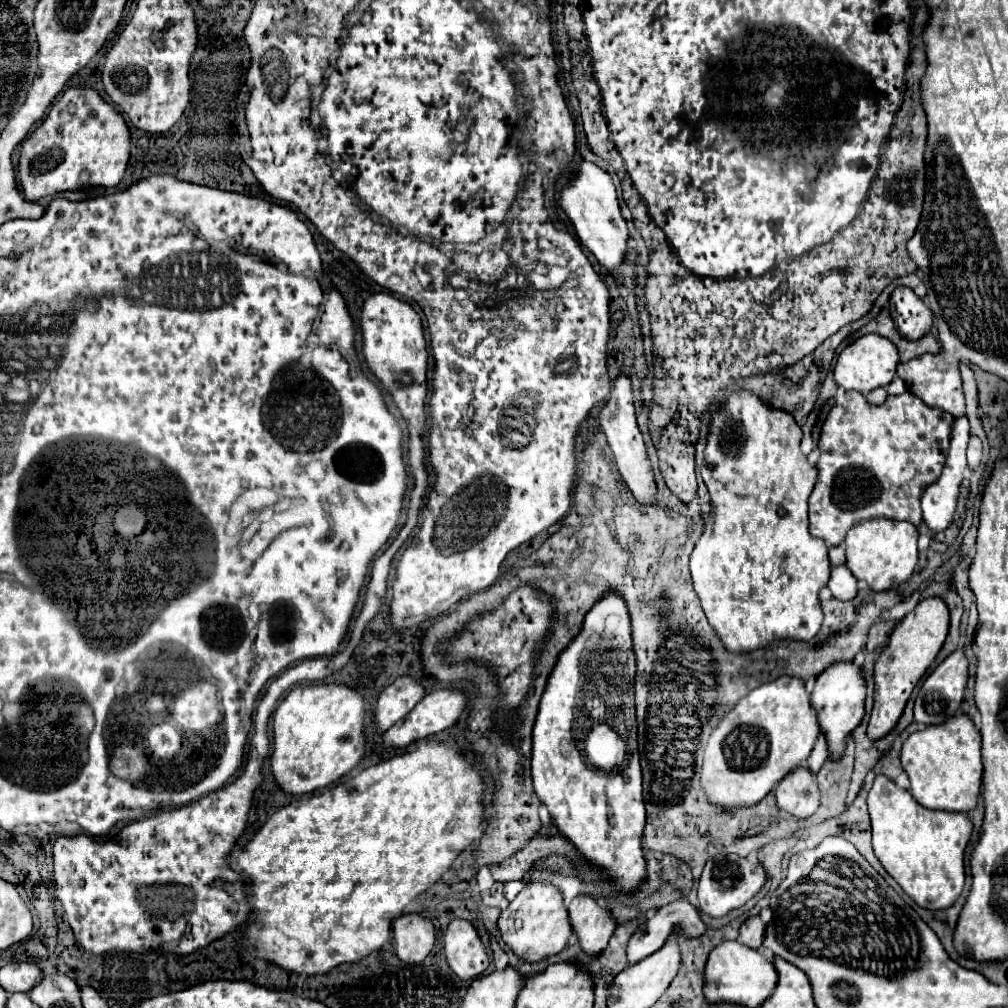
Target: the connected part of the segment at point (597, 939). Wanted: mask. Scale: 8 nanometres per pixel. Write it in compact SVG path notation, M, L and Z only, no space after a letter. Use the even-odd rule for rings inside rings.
M590 895L574 897L568 905L568 913L582 949L588 955L598 955L614 933L616 921L612 913L602 909Z

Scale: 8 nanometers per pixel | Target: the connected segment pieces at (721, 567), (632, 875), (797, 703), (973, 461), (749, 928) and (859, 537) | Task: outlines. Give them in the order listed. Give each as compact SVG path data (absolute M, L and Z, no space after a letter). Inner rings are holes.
M740 391L740 393L728 393L722 399L722 407L712 409L712 425L710 425L710 435L708 435L708 445L704 451L704 465L702 465L702 479L710 491L710 503L712 503L712 511L706 519L706 527L702 537L698 539L692 555L690 555L690 573L692 573L692 581L694 581L694 589L702 601L702 609L708 617L708 623L712 625L714 633L718 635L718 639L724 643L728 653L750 653L756 649L766 647L772 641L778 639L796 639L796 641L810 641L822 627L822 607L820 607L820 599L818 599L818 591L822 587L826 587L828 577L830 577L830 561L828 561L828 547L822 539L814 539L808 533L808 497L814 489L816 483L816 467L812 467L806 457L800 451L800 439L802 439L802 431L796 425L794 417L786 411L780 409L772 409L768 407L758 395L748 393L748 391Z
M608 589L594 607L586 613L580 633L558 653L556 665L548 675L536 723L532 729L532 781L540 801L546 805L554 825L564 833L574 847L594 865L608 871L608 875L626 891L632 891L646 879L646 863L640 847L642 829L646 823L644 797L642 797L642 771L638 755L638 727L634 705L634 677L636 677L636 653L632 647L632 625L628 605L620 593ZM594 725L610 725L628 743L628 761L618 767L616 773L588 771L580 759L580 739L586 737Z
M784 675L750 691L744 699L738 701L738 705L730 713L724 715L724 719L708 739L702 765L702 787L706 795L712 803L718 803L726 809L754 805L766 793L770 793L786 773L790 773L794 767L806 761L816 743L818 733L818 715L810 703L810 693L806 691L804 679Z
M970 437L966 453L968 453L968 467L970 467L970 471L976 471L980 461L982 461L982 441L978 437Z
M754 915L754 917L748 917L742 925L740 925L740 935L738 935L738 943L744 943L744 945L748 945L748 947L752 947L752 949L756 949L758 945L760 945L760 941L762 941L762 937L764 937L764 929L766 929L766 925L764 925L764 921L758 917L758 915Z
M872 519L856 523L844 541L846 567L858 581L866 581L874 591L894 589L906 583L918 563L918 529L908 521L894 519Z

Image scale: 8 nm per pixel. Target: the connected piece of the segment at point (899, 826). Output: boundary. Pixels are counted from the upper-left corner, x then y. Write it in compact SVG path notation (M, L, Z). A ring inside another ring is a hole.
M876 777L868 793L868 809L872 817L872 845L882 867L896 879L896 883L924 909L948 909L964 887L964 851L972 837L972 821L964 813L928 811L918 805L910 791L896 787L888 777Z

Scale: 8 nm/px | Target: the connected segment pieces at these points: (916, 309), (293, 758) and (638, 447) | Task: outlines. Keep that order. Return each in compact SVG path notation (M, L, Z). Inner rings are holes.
M910 287L894 289L890 295L890 315L896 329L906 339L920 339L930 331L934 321L928 305Z
M302 683L296 685L274 713L274 747L272 747L272 775L276 783L294 795L312 793L316 789L336 783L342 775L354 769L364 757L364 695L348 685L338 683Z
M620 375L614 381L614 389L610 393L608 403L600 411L598 421L600 421L600 425L602 425L602 429L608 437L608 443L612 447L618 471L622 473L622 479L628 485L628 489L632 491L632 495L636 497L636 501L640 501L642 505L656 505L658 487L656 487L656 481L654 481L654 471L652 471L652 465L650 465L650 459L648 459L648 453L646 453L642 433L640 433L638 423L636 423L634 401L632 401L632 385L630 385L630 379L626 375Z

